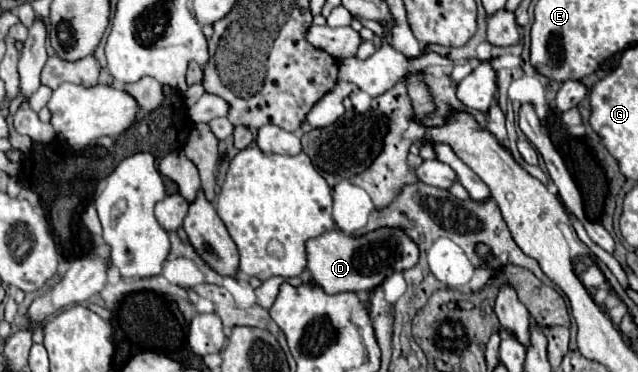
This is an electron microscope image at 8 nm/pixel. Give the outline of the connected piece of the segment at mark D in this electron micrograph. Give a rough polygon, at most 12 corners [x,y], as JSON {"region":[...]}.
{"region":[[397,228],[329,230],[307,240],[311,284],[369,292],[413,268],[419,248]]}

